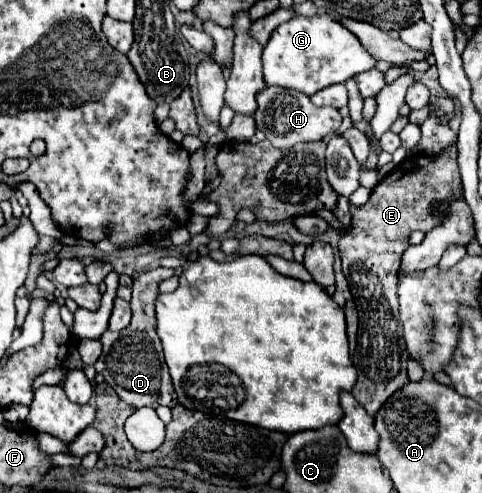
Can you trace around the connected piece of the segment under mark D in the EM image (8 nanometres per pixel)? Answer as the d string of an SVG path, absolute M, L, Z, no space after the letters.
M155 268L149 272L143 272L133 282L133 298L131 298L131 310L133 318L131 324L119 332L109 332L105 338L101 336L103 354L95 364L97 374L105 378L105 382L119 394L119 398L135 408L141 406L175 406L177 394L173 390L171 376L167 372L167 364L163 358L161 340L155 332L155 298L157 298L157 284L165 278L173 276L171 268Z

